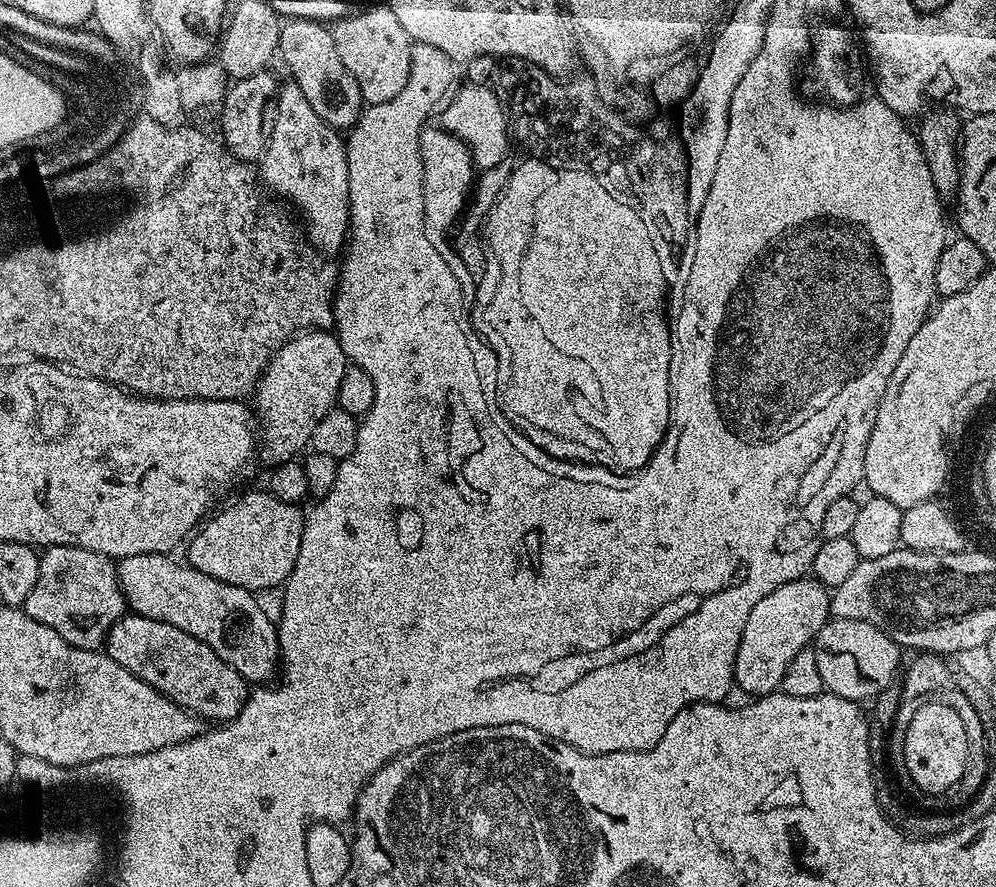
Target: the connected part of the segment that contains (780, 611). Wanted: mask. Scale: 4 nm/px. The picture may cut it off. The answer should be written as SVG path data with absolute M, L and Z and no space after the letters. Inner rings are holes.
M815 578L786 582L786 586L778 586L778 590L766 594L766 598L750 610L750 618L746 618L746 630L742 630L742 642L738 642L735 687L749 692L752 698L777 691L790 658L815 641L822 626L828 623L831 611L829 589Z

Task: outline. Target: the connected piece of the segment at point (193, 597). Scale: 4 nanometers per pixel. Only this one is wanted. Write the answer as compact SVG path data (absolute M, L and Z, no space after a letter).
M163 552L154 554L134 554L133 556L119 557L116 564L116 579L120 581L120 592L124 596L125 605L135 615L154 618L166 622L170 626L178 626L178 630L186 630L198 642L210 646L222 662L229 664L243 680L260 686L277 675L280 664L280 637L277 625L260 609L260 604L255 595L247 588L230 586L218 578L210 578L210 574L202 574L202 570L192 567L187 562L179 564L171 560L171 555Z

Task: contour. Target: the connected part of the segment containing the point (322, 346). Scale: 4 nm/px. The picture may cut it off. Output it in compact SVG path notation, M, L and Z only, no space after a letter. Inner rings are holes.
M328 330L301 331L272 355L254 389L254 416L258 421L258 460L260 456L262 463L275 466L297 459L301 455L299 452L309 447L314 426L318 426L318 422L322 422L322 418L326 418L328 411L335 405L342 374L349 366L350 361L344 355L340 339Z

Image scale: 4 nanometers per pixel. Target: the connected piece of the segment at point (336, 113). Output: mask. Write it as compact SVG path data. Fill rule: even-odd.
M284 20L280 25L278 56L279 59L284 59L284 64L292 75L289 76L291 83L296 84L298 90L302 90L303 96L310 101L310 106L318 113L318 118L322 118L322 122L337 130L348 130L360 119L362 101L358 82L354 82L350 70L346 70L346 65L342 63L338 46L334 46L334 34L327 23L318 20Z

